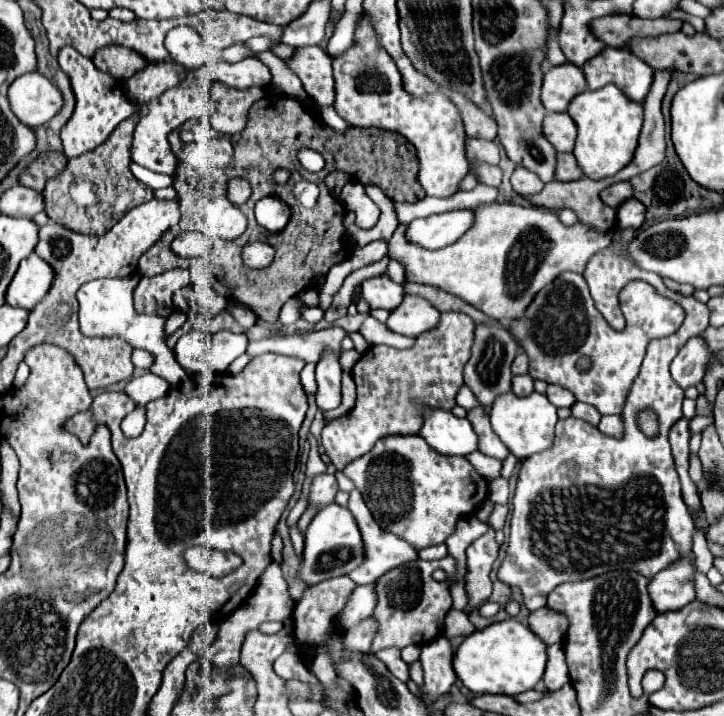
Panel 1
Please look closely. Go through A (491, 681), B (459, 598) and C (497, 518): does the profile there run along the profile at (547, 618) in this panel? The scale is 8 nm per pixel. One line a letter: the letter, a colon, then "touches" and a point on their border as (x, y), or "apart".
A: touches (536, 634)
B: apart
C: apart

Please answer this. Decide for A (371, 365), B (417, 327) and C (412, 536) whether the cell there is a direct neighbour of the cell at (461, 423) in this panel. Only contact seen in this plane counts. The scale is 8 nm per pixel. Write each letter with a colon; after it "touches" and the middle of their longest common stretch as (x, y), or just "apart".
A: touches (436, 407)
B: apart
C: touches (437, 450)

